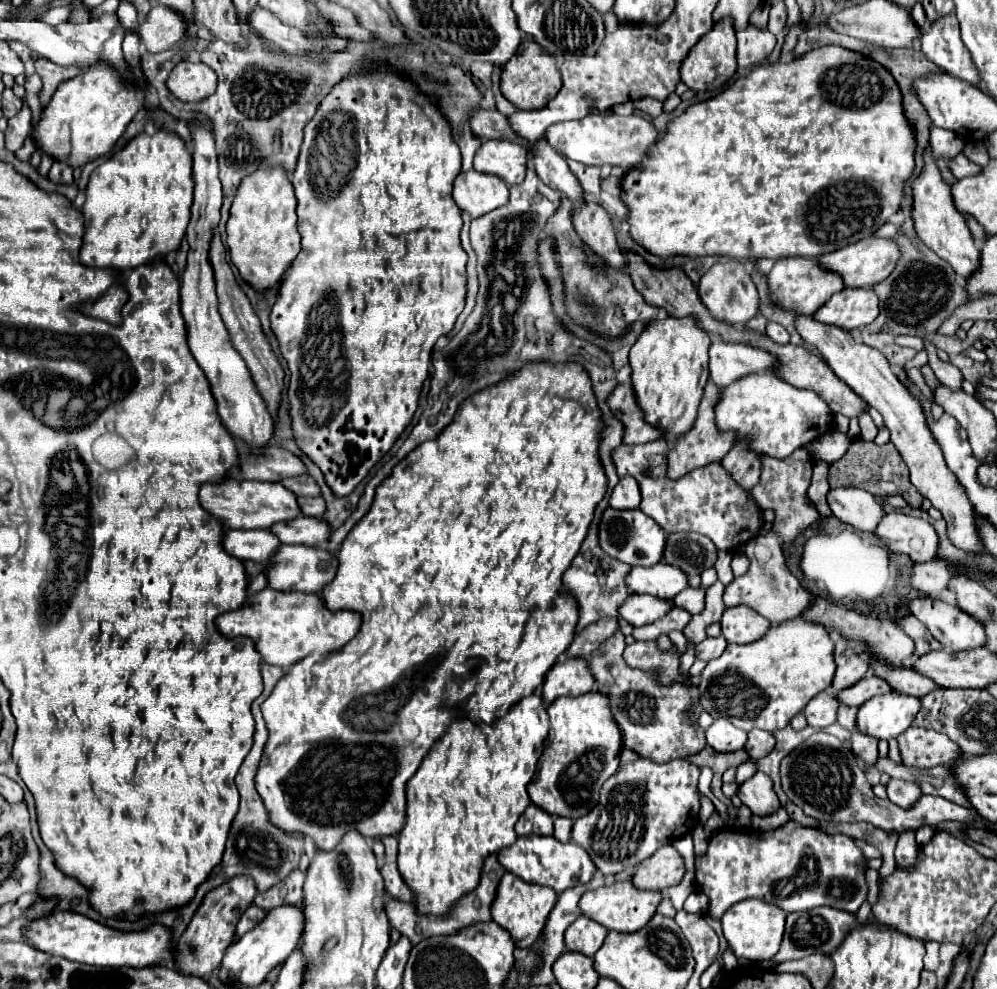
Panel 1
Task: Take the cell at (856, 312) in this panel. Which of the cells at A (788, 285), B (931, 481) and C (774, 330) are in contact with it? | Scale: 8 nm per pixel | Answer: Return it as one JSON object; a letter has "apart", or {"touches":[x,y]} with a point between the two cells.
{"A":{"touches":[828,300]},"B":{"touches":[831,323]},"C":"apart"}

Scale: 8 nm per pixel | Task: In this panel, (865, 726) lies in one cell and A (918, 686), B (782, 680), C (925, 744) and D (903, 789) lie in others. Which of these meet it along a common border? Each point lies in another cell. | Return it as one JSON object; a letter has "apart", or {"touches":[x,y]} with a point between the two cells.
{"A":{"touches":[905,694]},"B":"apart","C":{"touches":[903,732]},"D":"apart"}

